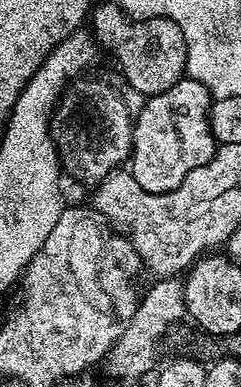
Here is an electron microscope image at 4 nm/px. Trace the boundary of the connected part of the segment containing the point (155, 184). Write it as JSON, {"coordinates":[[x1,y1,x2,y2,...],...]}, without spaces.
{"coordinates":[[186,76,171,84,167,92,148,95,142,102,145,103,142,104,141,111,136,111,135,114,131,172,135,180,139,180,139,188,156,194,171,192,179,188,179,184,183,184,183,180,191,172,195,172,195,168,203,168,203,164,207,164,217,152,219,143,214,140,209,123,209,87,202,79,200,82,197,78]]}

